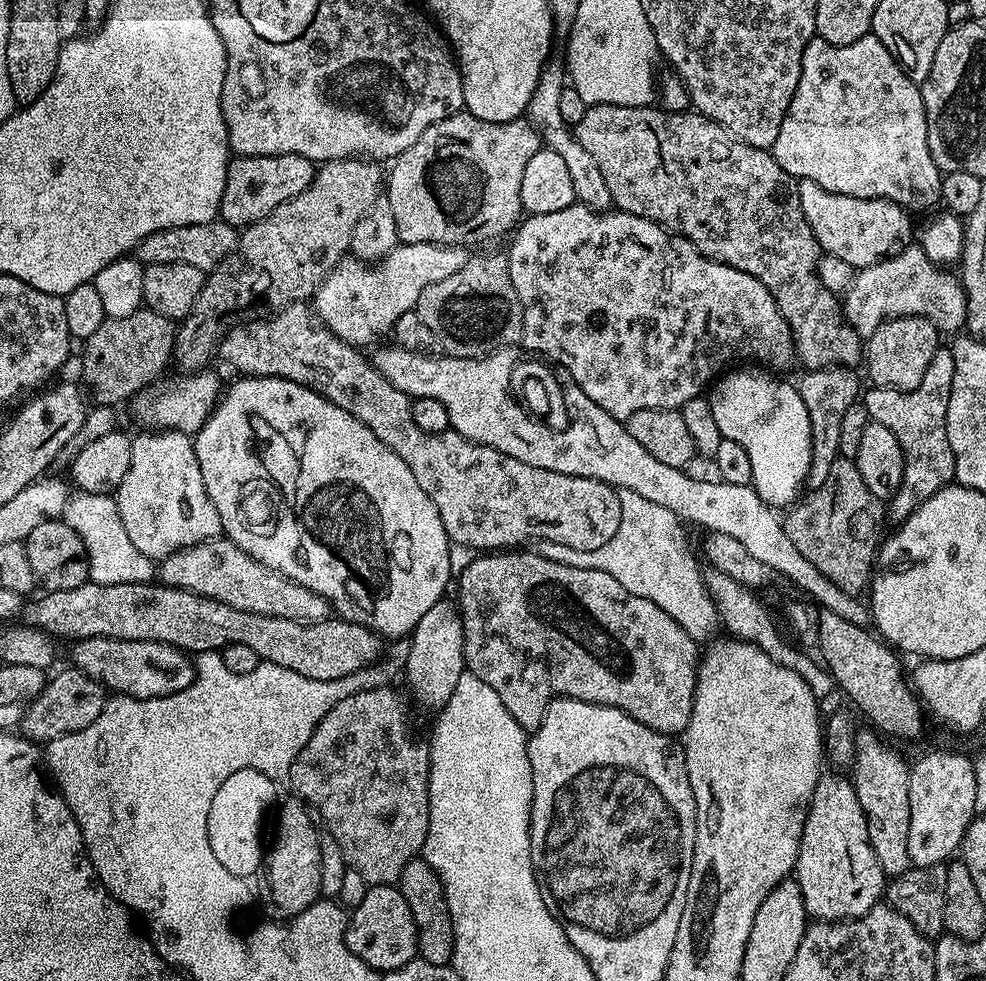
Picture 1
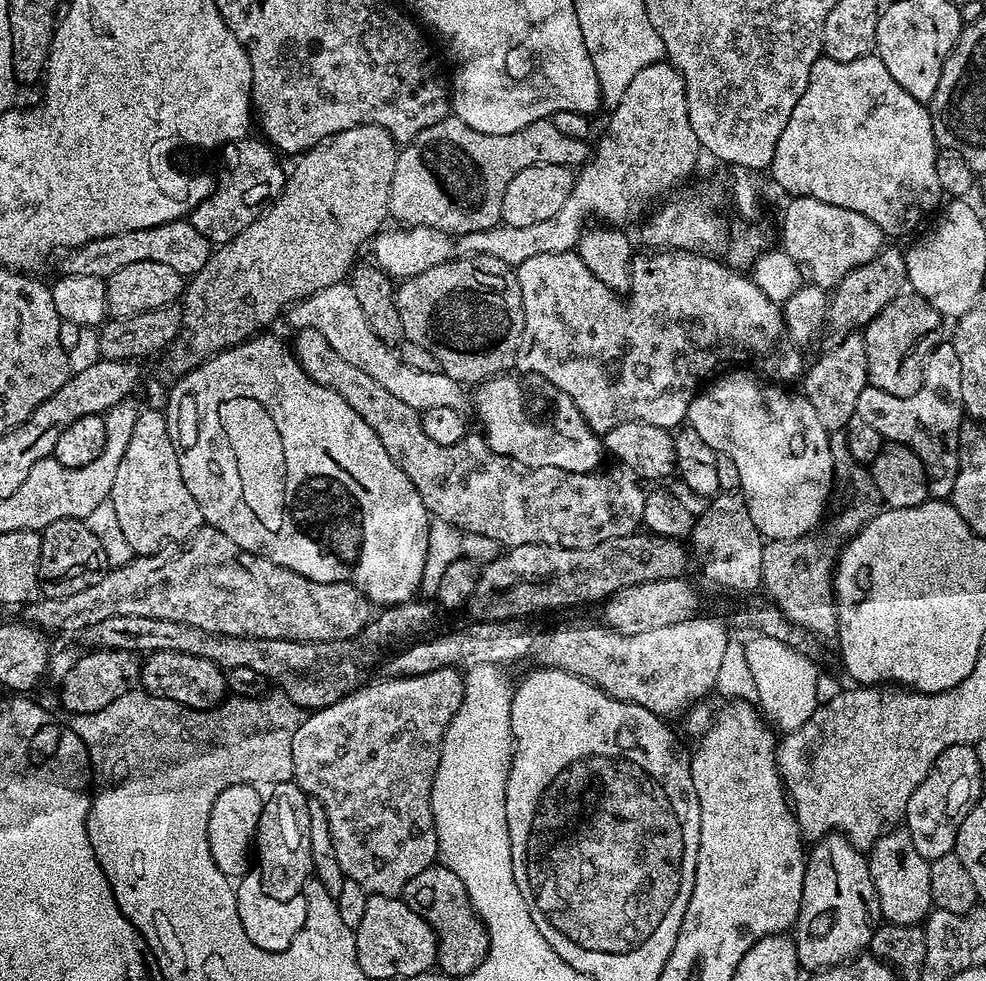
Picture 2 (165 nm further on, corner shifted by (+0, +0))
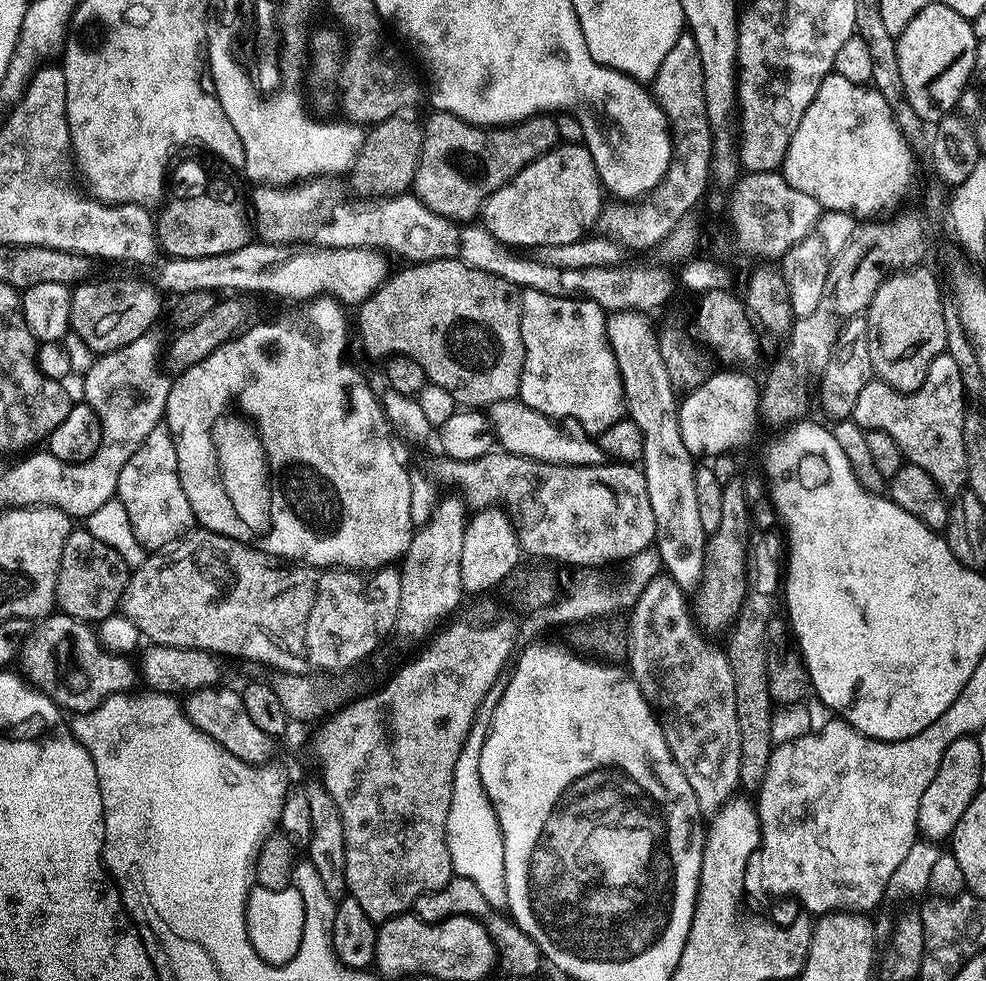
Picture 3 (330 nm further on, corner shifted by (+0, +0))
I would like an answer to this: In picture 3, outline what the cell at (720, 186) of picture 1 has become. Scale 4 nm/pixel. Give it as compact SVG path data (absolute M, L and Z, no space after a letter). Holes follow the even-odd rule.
M449 112L431 113L428 121L423 121L424 140L420 144L420 154L416 158L416 176L412 179L414 195L434 214L457 222L472 222L481 215L490 194L497 192L503 184L508 184L530 162L542 158L550 149L555 148L560 135L555 119L551 115L528 116L514 124L503 126L477 126L467 124Z

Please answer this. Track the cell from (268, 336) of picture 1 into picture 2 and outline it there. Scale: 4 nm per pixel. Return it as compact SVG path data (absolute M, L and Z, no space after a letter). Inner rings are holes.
M316 328L295 333L294 355L300 369L316 384L334 390L378 434L386 454L410 478L426 510L463 533L497 539L508 548L523 544L549 544L563 548L589 548L610 538L631 536L643 521L645 489L630 481L615 480L604 470L567 472L557 468L531 468L506 454L498 454L480 434L469 434L454 446L430 442L422 430L420 412L396 398L353 363L346 362Z

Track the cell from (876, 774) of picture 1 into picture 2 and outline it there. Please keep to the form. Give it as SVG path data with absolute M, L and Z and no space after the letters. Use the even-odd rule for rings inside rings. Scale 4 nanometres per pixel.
M900 826L879 836L870 849L867 861L870 878L878 894L880 915L887 923L916 926L933 911L930 863L922 858L922 854L918 854L918 850L914 850L914 842L907 827Z

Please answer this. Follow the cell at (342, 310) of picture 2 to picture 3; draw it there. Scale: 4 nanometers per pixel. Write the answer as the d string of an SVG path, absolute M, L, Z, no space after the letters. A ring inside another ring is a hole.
M518 398L493 401L488 408L488 417L499 447L515 456L545 461L547 464L598 465L605 463L604 452L598 447L593 437L584 432L578 432L576 436L562 432L551 417L526 406Z

